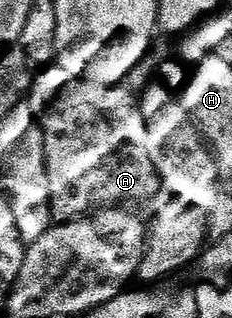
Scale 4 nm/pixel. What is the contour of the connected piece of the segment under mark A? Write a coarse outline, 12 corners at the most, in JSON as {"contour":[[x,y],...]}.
{"contour":[[41,71],[50,212],[165,194],[132,88]]}

